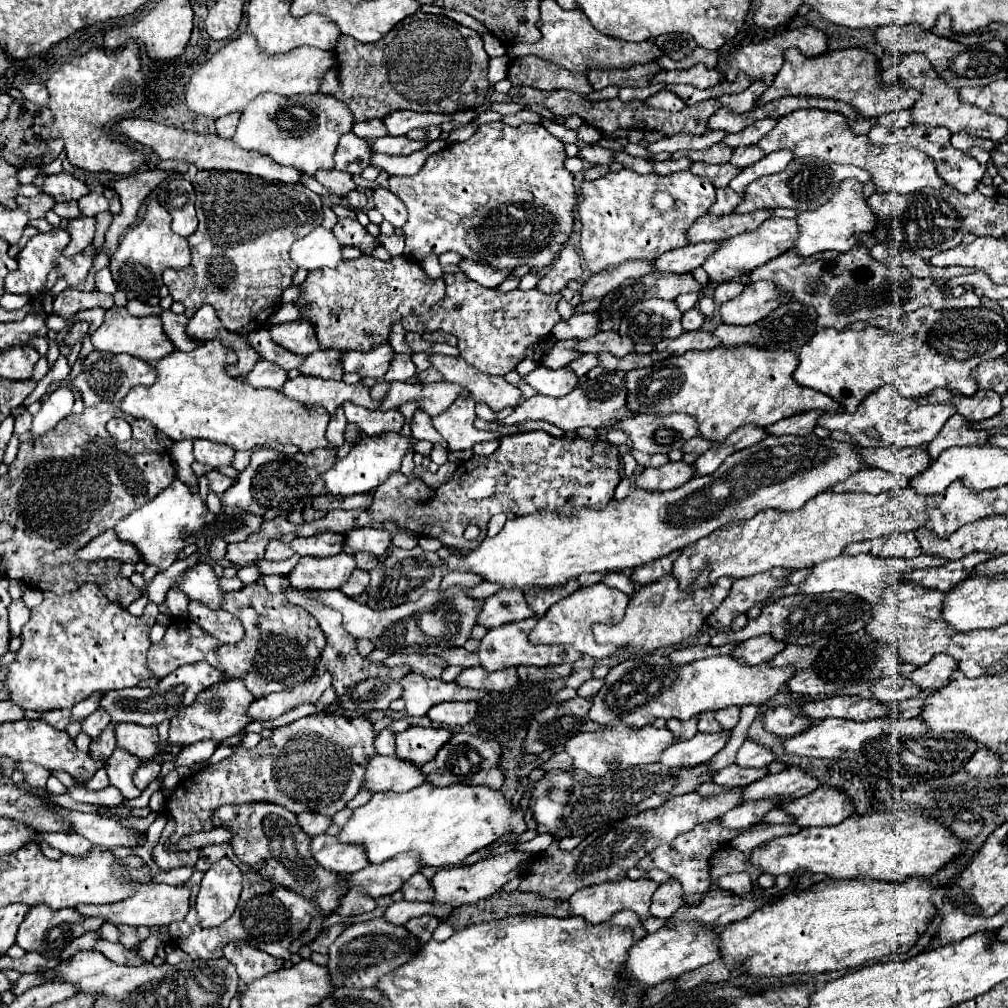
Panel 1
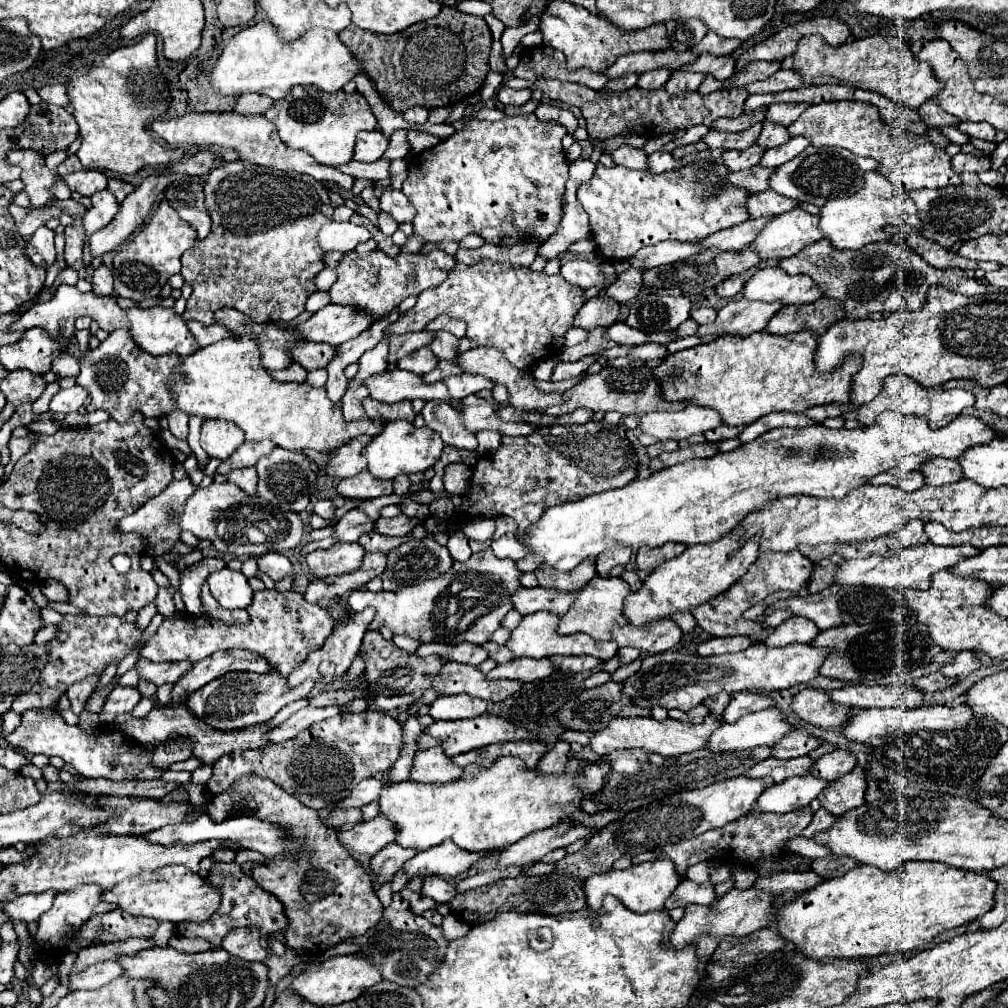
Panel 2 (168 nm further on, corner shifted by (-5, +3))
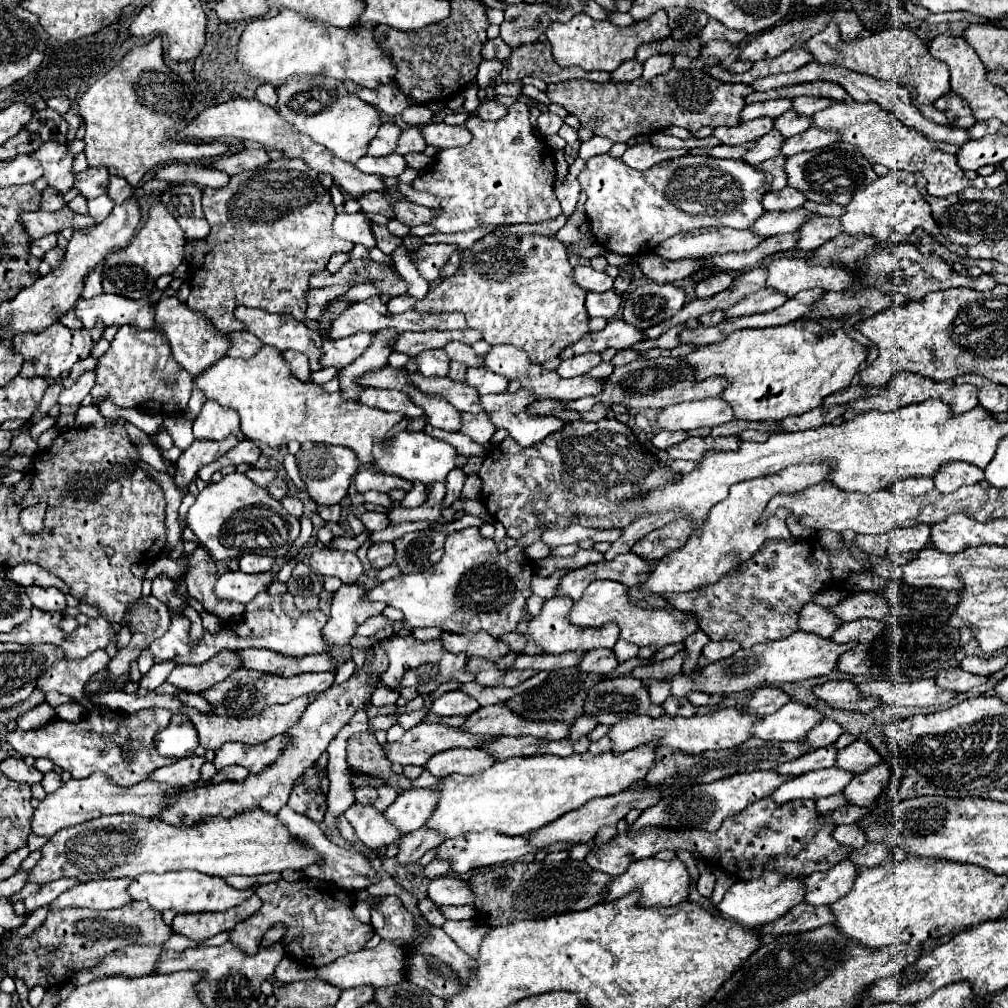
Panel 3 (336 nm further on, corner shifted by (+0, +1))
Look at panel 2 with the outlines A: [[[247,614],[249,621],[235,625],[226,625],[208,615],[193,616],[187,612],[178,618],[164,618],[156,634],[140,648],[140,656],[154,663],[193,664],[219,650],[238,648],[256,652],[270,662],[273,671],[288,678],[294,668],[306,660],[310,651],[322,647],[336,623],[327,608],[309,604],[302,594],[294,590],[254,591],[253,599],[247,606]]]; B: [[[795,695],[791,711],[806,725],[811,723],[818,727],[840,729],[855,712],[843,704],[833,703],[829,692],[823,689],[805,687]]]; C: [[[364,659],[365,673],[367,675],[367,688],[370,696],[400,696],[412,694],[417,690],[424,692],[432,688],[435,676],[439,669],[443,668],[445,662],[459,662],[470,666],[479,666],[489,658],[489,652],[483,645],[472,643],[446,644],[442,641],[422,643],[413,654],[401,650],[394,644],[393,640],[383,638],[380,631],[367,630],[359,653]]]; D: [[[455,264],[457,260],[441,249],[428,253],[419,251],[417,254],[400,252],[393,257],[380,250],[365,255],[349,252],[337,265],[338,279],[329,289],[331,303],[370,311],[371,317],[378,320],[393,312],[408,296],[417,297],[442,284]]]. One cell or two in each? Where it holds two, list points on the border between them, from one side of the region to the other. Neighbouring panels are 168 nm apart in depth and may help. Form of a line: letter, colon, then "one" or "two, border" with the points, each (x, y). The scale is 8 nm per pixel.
A: one
B: one
C: two, border (414, 653), (423, 656), (439, 655), (445, 661)
D: one

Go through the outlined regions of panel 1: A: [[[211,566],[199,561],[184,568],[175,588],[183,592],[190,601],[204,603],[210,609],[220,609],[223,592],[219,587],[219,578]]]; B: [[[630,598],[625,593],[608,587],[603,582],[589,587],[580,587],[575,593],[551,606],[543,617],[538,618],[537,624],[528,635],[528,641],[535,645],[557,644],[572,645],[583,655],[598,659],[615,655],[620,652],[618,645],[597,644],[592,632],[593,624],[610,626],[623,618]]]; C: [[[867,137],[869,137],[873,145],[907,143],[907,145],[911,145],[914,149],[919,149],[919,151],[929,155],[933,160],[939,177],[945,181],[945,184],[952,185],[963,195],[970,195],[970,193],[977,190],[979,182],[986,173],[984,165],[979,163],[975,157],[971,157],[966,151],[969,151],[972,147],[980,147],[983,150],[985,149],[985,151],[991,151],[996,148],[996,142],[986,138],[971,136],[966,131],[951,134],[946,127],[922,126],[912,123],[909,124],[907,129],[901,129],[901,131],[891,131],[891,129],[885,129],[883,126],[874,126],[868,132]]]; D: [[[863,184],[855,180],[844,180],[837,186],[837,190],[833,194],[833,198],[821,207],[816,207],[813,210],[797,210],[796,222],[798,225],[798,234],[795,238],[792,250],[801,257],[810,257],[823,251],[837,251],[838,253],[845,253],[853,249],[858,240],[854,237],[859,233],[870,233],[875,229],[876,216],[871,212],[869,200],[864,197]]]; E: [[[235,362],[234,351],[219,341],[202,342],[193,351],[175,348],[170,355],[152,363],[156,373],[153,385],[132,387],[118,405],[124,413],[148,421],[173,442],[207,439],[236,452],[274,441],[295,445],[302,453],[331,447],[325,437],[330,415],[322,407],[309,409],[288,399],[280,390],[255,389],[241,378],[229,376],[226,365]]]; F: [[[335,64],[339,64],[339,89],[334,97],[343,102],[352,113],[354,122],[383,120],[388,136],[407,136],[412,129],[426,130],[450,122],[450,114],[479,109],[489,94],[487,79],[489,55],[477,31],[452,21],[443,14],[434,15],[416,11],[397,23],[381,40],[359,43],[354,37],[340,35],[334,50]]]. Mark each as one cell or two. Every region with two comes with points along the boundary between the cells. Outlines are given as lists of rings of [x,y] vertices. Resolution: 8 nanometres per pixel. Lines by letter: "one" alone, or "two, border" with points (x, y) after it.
A: one
B: one
C: two, border (952, 134), (949, 137), (950, 144), (959, 150), (965, 151)
D: one
E: one
F: two, border (449, 114), (401, 109), (393, 111), (381, 119)

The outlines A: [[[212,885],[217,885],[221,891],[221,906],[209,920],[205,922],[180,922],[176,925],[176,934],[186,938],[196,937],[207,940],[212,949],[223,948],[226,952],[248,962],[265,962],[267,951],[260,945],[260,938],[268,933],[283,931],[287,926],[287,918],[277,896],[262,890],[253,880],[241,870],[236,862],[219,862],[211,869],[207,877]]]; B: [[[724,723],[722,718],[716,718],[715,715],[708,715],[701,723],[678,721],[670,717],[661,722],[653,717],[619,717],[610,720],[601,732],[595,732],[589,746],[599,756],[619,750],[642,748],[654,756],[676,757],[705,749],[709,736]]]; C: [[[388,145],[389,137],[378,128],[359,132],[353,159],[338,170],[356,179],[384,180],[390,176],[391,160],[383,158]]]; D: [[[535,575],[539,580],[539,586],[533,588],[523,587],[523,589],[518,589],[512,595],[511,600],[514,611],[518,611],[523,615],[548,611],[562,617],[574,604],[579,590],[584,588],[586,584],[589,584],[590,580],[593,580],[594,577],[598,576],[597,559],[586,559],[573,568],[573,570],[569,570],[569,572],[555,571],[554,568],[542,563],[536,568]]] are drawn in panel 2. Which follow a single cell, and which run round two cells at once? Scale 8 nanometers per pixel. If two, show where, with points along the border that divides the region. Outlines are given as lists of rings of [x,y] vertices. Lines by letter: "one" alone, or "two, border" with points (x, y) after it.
A: two, border (263, 934), (254, 926), (234, 927), (222, 938), (221, 947)
B: one
C: two, border (382, 158), (379, 157), (371, 162), (352, 159)
D: two, border (539, 586), (554, 587), (561, 591), (578, 591)

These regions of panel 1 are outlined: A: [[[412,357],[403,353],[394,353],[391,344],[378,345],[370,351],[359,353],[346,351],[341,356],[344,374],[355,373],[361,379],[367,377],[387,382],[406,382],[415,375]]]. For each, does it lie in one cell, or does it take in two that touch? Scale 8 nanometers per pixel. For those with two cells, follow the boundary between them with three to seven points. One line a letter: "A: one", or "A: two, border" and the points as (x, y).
A: two, border (394, 353), (388, 366), (382, 379)

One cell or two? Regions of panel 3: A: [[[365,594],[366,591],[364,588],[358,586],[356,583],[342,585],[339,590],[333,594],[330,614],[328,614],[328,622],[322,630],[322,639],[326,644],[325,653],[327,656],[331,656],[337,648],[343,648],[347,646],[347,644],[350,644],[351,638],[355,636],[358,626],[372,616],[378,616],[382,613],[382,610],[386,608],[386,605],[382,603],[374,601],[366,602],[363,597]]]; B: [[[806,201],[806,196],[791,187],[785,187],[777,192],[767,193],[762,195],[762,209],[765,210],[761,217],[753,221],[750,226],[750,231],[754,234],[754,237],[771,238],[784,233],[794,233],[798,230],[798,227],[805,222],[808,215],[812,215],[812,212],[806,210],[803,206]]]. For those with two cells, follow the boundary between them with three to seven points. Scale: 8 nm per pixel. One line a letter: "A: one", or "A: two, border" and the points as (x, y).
A: one
B: two, border (802, 207), (791, 210), (765, 211)

